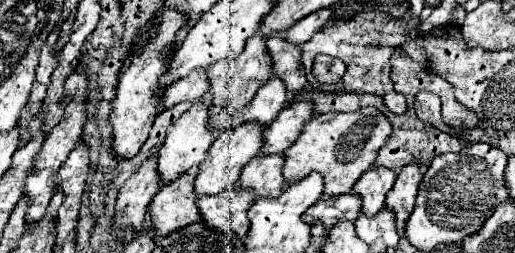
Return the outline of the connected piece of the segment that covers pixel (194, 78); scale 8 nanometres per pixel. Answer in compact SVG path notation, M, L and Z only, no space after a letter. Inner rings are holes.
M198 69L198 71L192 71L186 79L180 79L178 83L174 83L174 87L168 87L164 91L164 97L162 97L162 105L166 109L182 103L182 101L198 101L206 95L208 87L206 87L206 69Z

